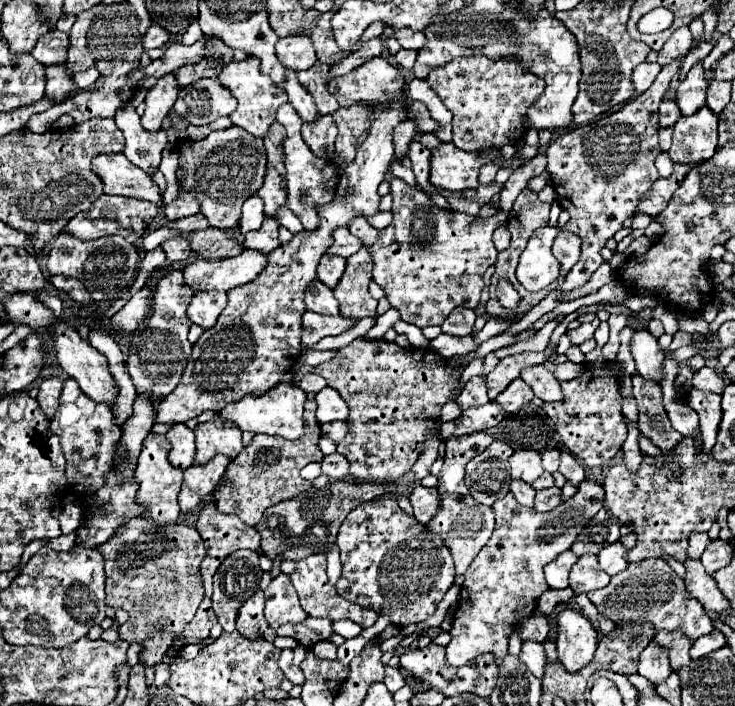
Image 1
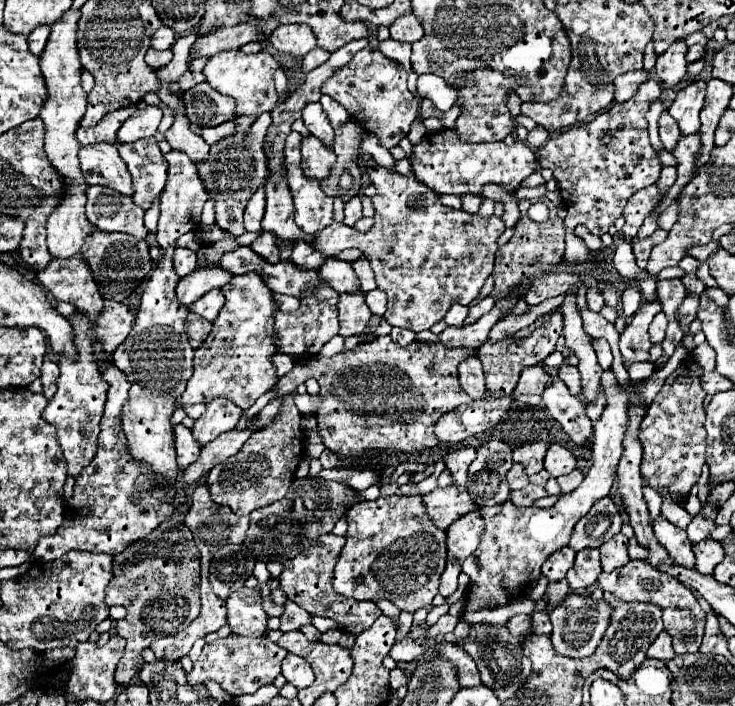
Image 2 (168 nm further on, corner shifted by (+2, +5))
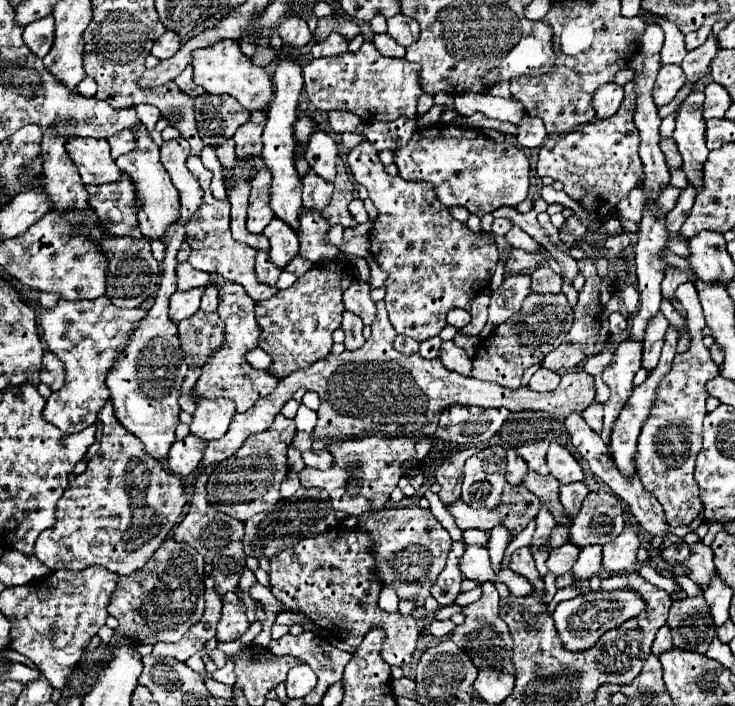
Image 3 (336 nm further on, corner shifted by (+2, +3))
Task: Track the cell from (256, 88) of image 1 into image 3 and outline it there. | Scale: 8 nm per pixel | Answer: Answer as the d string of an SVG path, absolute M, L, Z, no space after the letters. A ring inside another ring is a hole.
M221 40L207 48L197 48L193 52L193 80L197 86L203 86L205 92L217 94L225 92L239 100L241 106L247 110L265 110L273 98L273 86L265 72L265 68L253 66L251 60L239 50L239 42L235 40Z

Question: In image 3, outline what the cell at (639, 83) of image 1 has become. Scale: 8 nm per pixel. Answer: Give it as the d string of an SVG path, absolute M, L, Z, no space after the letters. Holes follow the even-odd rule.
M609 82L609 84L601 86L599 90L595 90L595 94L591 98L591 106L595 108L595 116L599 120L605 120L605 118L613 116L615 110L619 110L621 100L623 100L621 86Z

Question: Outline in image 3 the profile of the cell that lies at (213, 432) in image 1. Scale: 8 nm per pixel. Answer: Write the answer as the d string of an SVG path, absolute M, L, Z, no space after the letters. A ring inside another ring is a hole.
M201 398L197 402L197 410L193 412L191 432L205 440L217 440L227 432L233 414L235 414L233 402L223 398L217 398L217 400Z

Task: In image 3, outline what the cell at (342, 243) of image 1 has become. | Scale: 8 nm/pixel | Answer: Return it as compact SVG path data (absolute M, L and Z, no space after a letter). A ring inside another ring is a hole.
M367 140L347 152L347 166L353 178L369 190L369 198L379 208L379 216L375 218L371 228L371 252L377 264L389 274L385 282L385 304L391 326L397 330L397 334L411 336L417 342L425 342L439 336L439 332L447 324L447 312L453 308L465 308L477 294L481 294L481 290L489 286L491 272L497 266L497 246L491 238L479 238L465 224L457 222L449 214L447 206L437 200L433 184L423 180L411 182L403 180L401 176L389 176L377 156L377 150Z

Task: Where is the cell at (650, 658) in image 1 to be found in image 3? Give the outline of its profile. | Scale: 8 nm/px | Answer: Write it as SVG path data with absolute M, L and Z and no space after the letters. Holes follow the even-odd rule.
M665 624L665 626L661 626L659 628L659 632L657 632L657 636L655 636L655 642L653 642L653 654L657 656L657 654L661 654L661 652L665 652L665 650L671 650L673 648L673 642L671 642L671 630L669 630L669 626Z

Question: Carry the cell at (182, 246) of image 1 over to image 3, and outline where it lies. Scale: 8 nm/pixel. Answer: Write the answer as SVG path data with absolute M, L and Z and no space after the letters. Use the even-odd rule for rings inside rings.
M189 262L177 264L177 290L193 290L209 284L209 274L195 270Z

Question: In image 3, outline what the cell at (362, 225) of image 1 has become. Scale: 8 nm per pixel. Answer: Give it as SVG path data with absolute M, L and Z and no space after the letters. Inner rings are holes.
M359 198L352 200L348 209L357 218L357 222L366 222L369 219L364 202Z

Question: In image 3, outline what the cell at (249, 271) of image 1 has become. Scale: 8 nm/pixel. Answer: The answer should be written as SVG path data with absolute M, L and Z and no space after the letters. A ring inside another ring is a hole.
M189 290L189 292L175 292L171 296L171 306L169 306L169 318L179 324L181 320L193 316L199 310L199 300L201 300L203 290Z

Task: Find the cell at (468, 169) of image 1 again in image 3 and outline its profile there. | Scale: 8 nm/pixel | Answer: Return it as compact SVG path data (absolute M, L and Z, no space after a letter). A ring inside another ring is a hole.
M455 124L419 126L407 146L393 150L393 162L401 178L435 184L437 196L447 208L463 206L479 218L501 206L515 208L529 190L529 162L519 148L509 142L493 142L479 130Z

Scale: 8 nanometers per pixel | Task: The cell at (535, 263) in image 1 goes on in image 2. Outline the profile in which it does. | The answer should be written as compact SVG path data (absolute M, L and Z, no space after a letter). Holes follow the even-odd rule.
M649 78L647 82L643 82L639 86L637 94L631 100L615 104L611 110L599 114L595 120L591 120L587 124L579 124L565 132L559 132L557 136L551 136L547 140L547 144L539 150L539 164L553 170L553 176L559 182L559 194L567 206L565 228L567 228L567 264L569 266L583 266L591 260L589 248L585 246L585 242L579 236L575 236L577 224L585 224L589 228L589 232L595 236L605 234L609 230L609 226L613 226L615 220L623 214L623 208L625 208L629 196L659 180L661 162L649 142L647 118L645 118L649 112L649 106L659 98L661 98L659 82Z

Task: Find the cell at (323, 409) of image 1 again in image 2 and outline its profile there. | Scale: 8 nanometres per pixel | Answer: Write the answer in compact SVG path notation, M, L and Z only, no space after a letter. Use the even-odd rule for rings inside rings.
M303 394L303 396L295 396L295 406L299 408L299 412L301 414L311 414L311 416L315 416L317 414L317 408L321 406L321 394L315 394L315 396L311 396L311 394Z

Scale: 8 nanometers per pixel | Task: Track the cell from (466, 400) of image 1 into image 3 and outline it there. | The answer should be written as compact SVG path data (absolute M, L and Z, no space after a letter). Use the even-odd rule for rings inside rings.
M441 342L439 360L447 370L453 370L463 376L471 376L471 360L463 348L459 348L455 342Z

